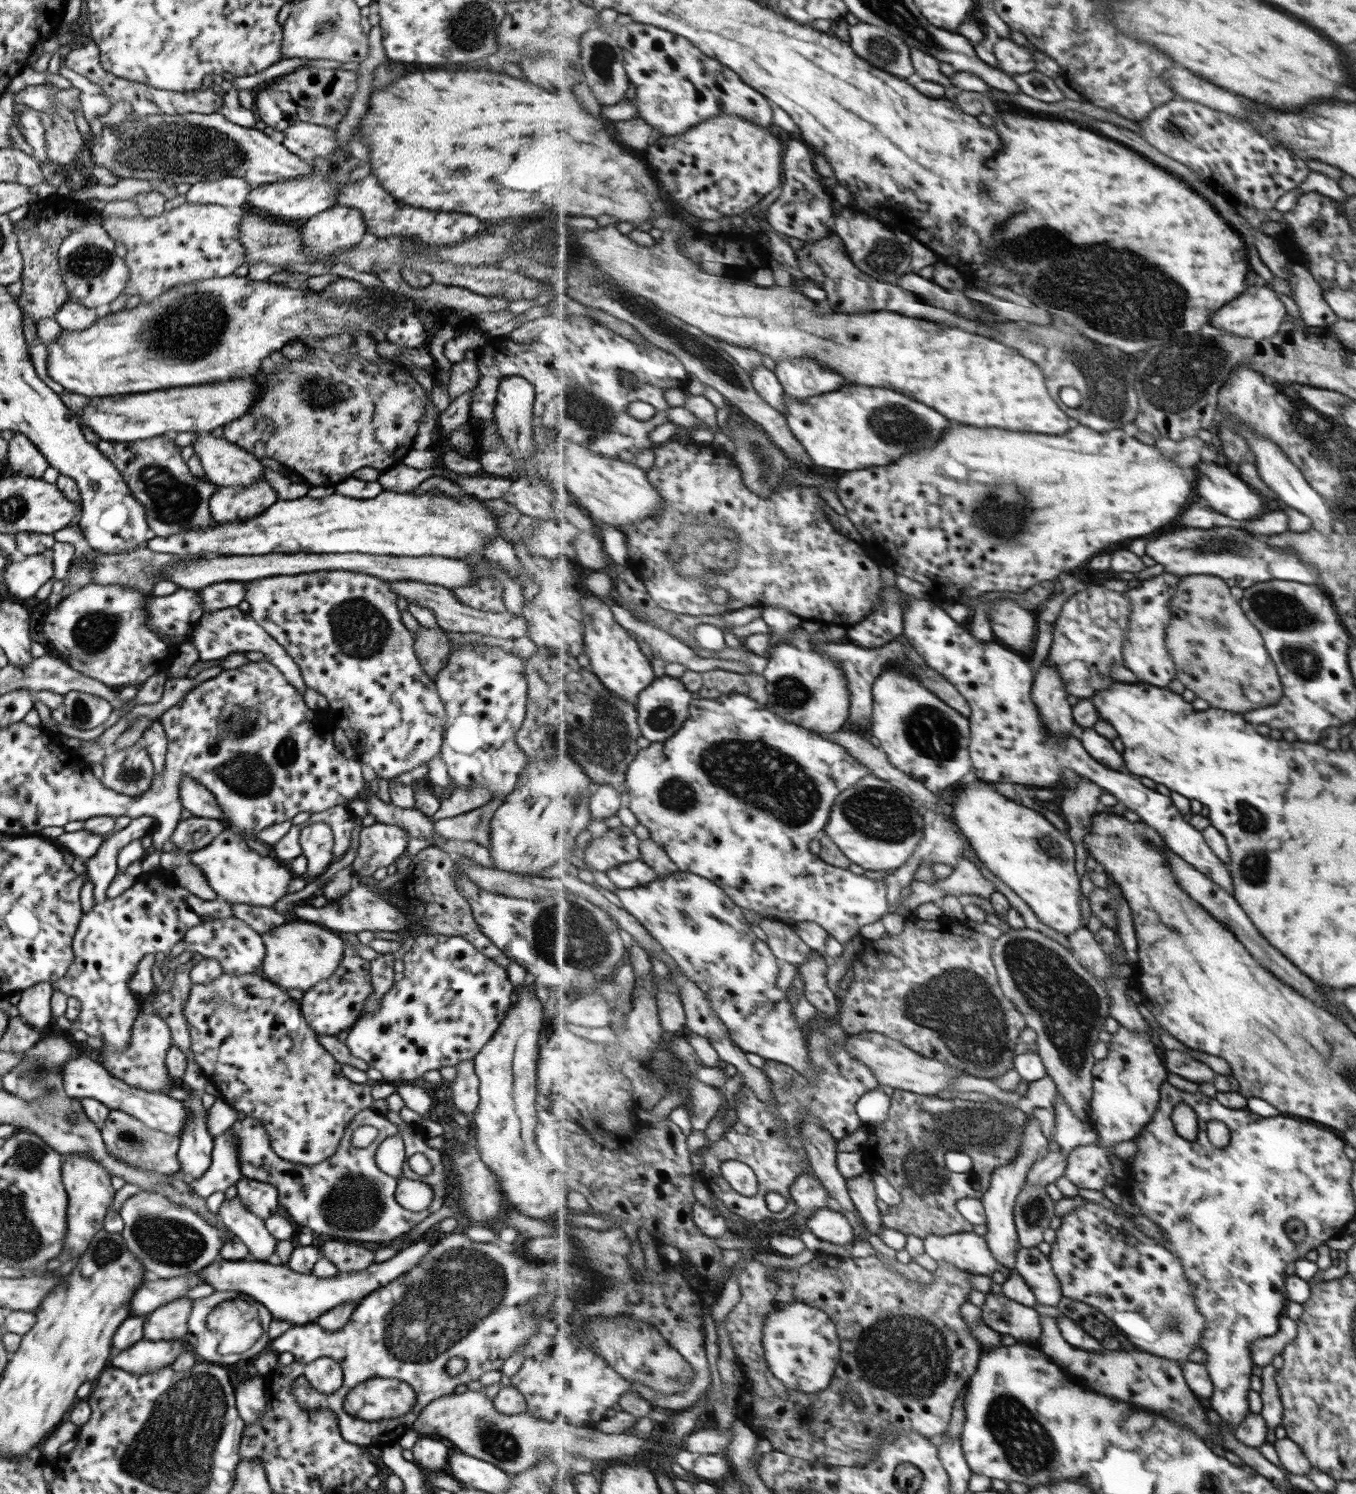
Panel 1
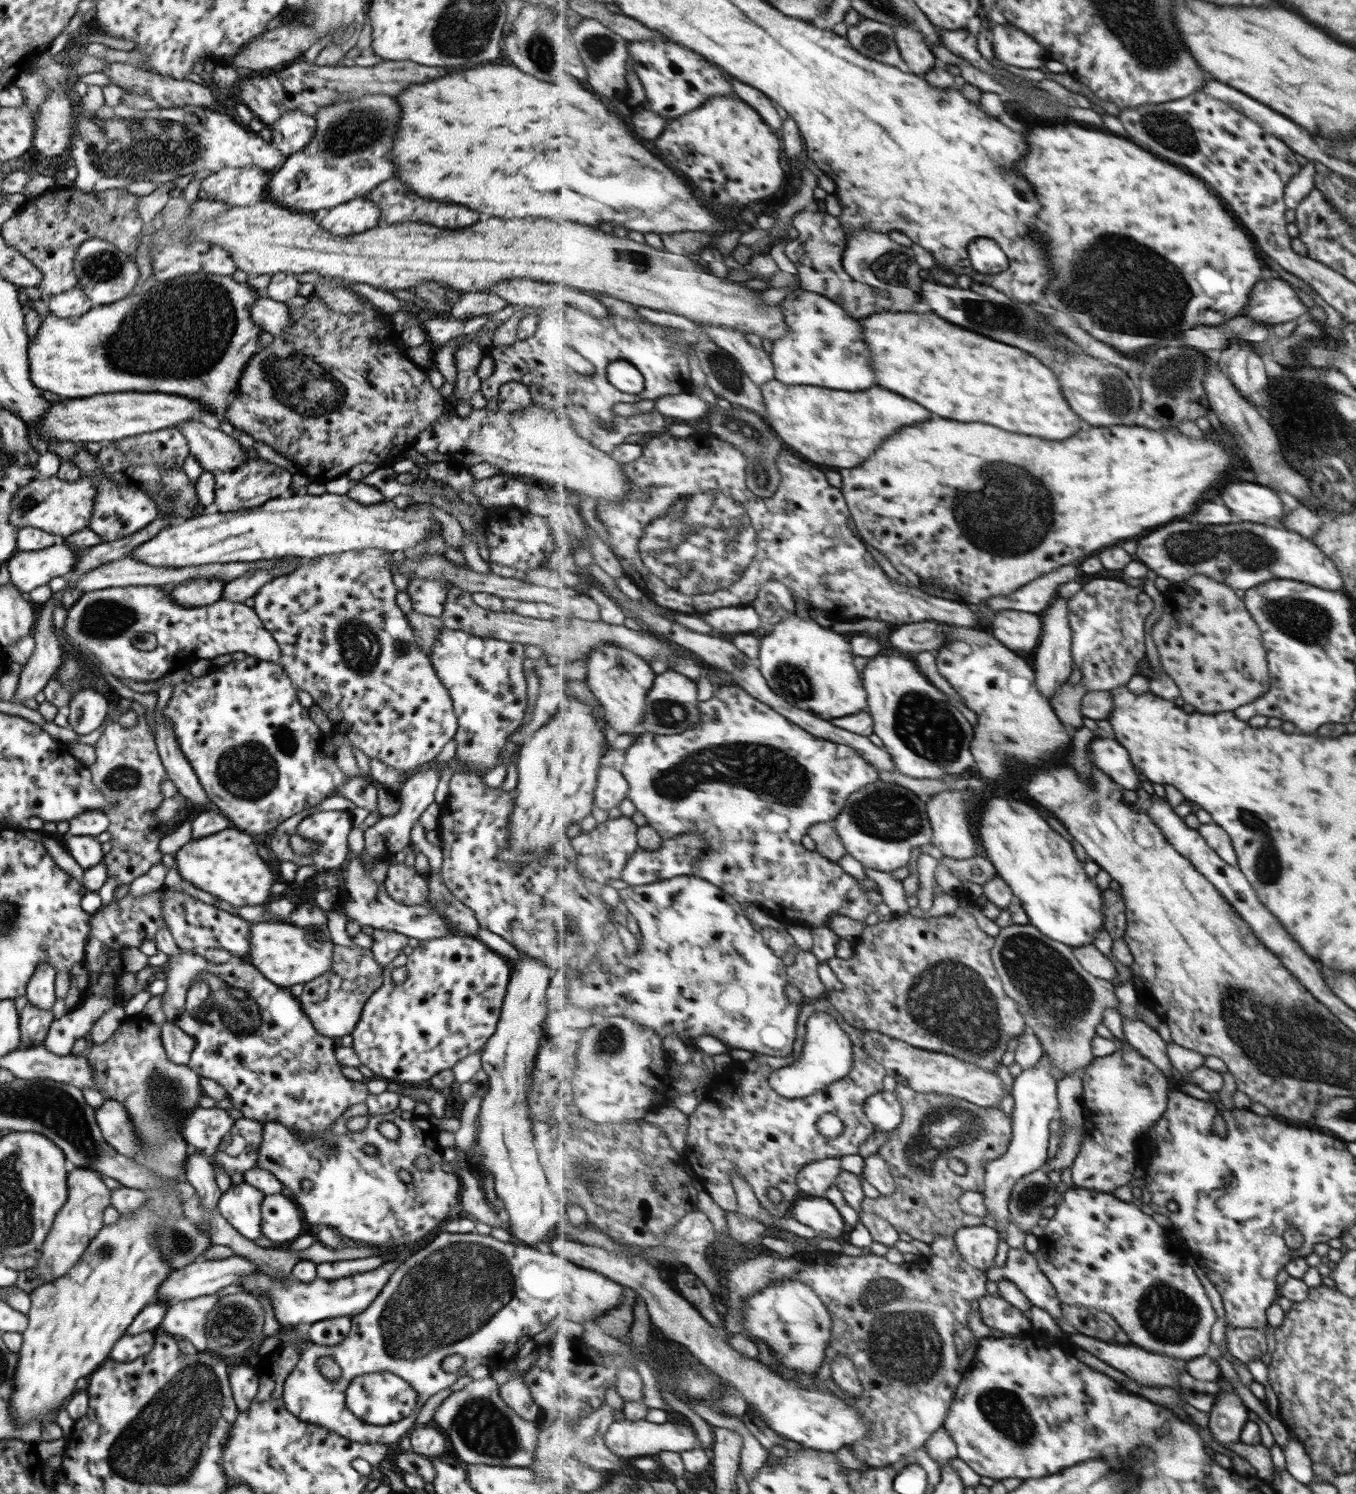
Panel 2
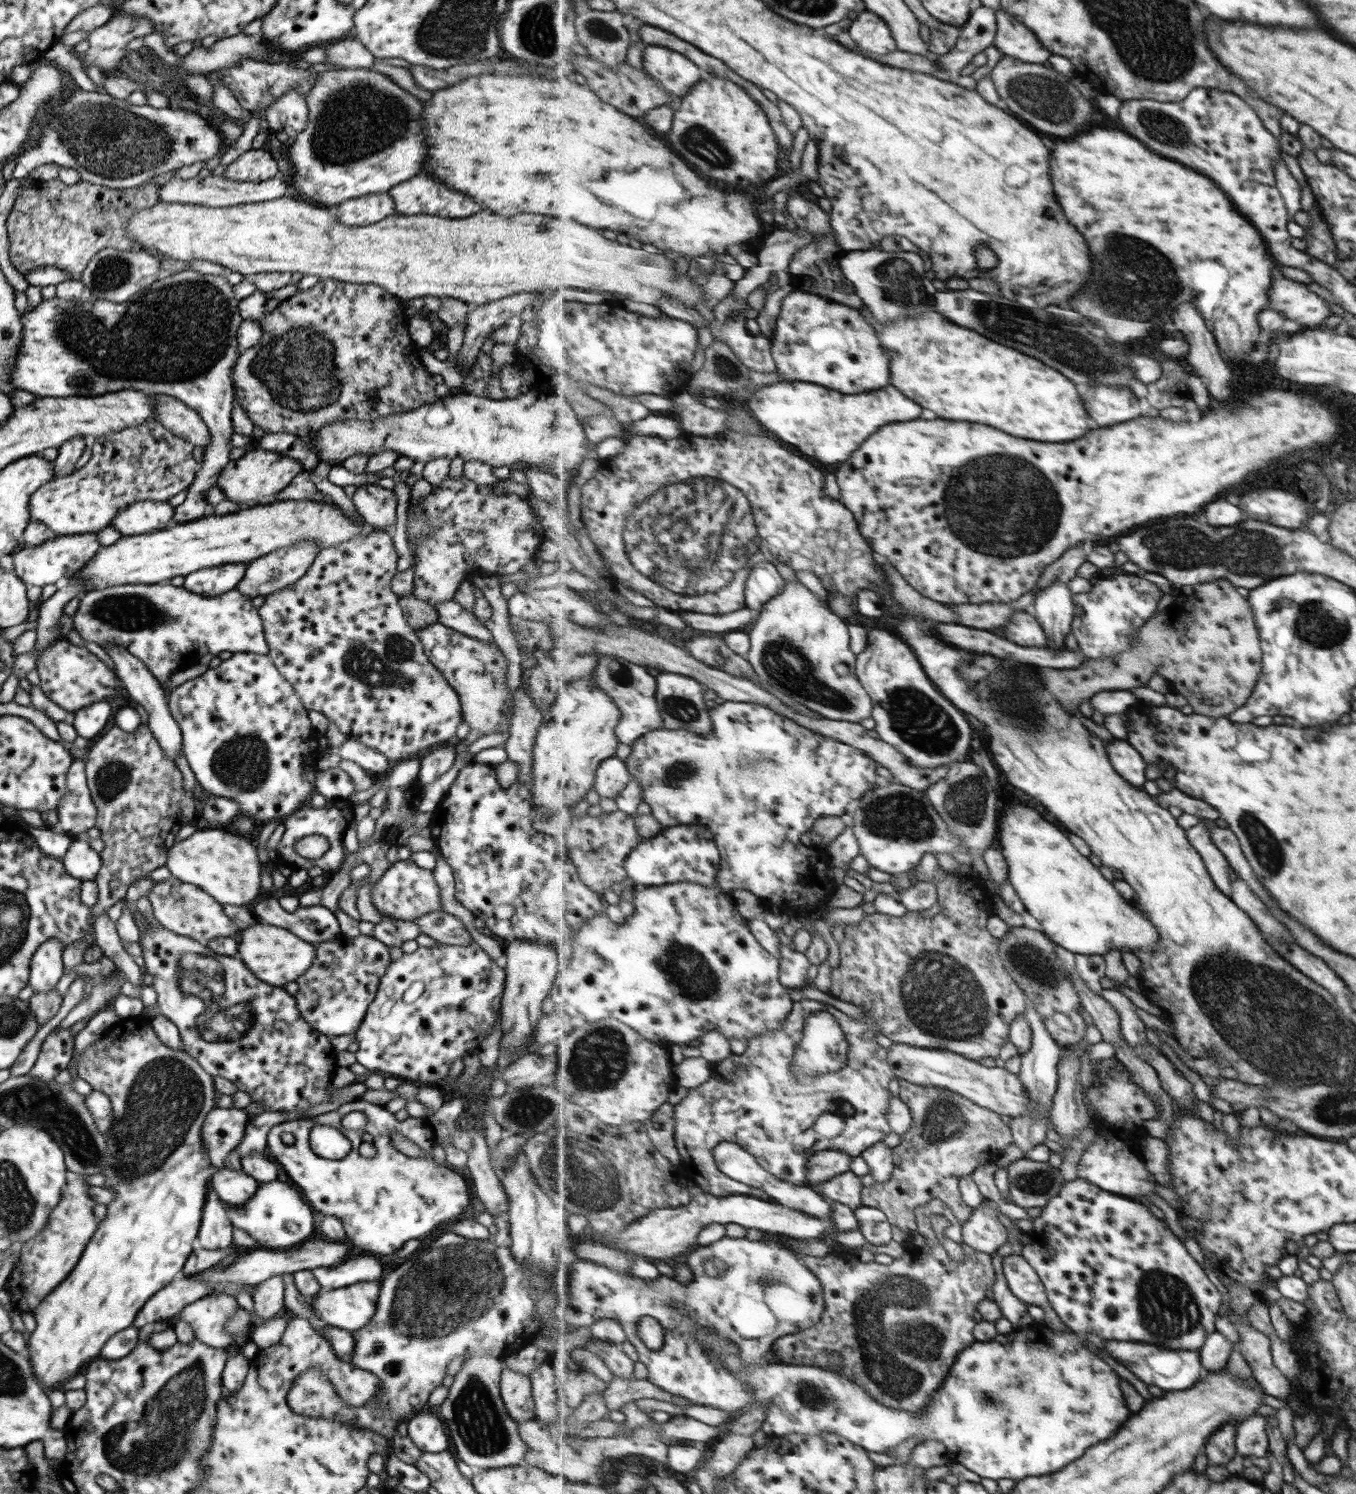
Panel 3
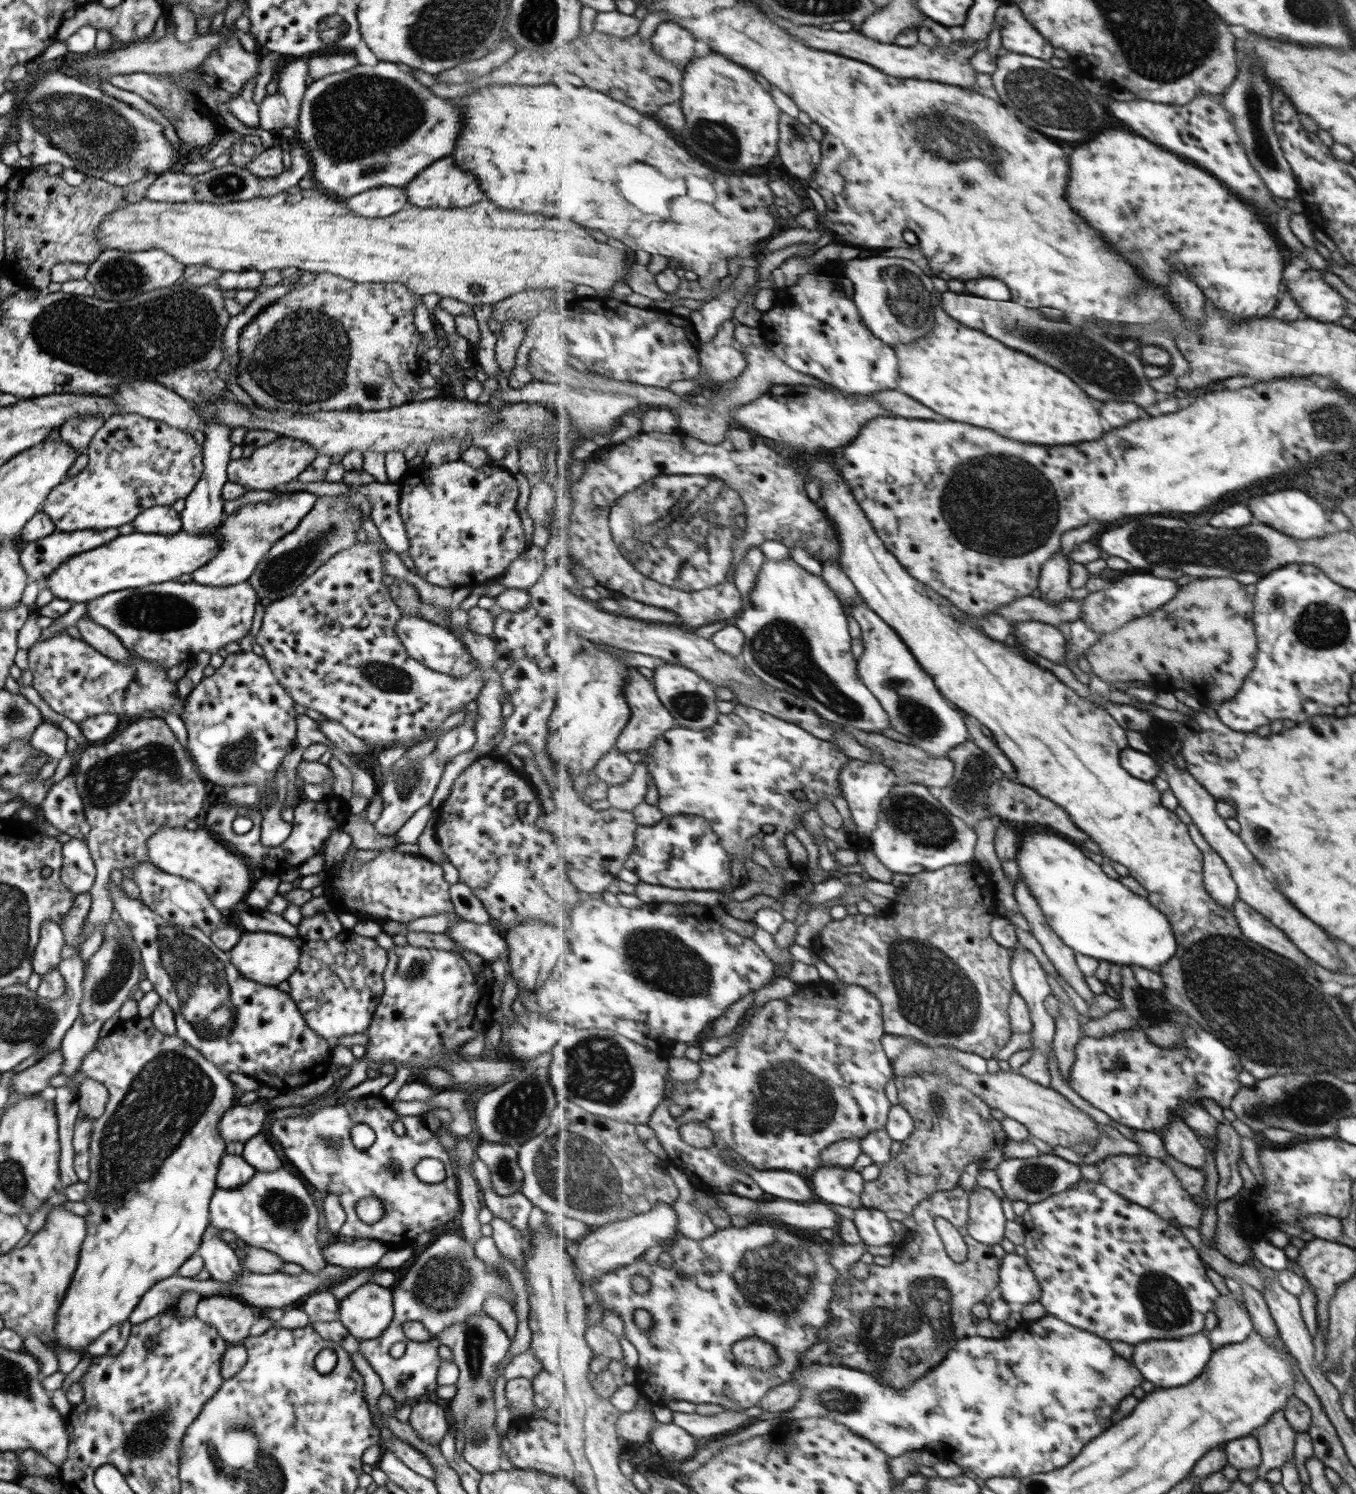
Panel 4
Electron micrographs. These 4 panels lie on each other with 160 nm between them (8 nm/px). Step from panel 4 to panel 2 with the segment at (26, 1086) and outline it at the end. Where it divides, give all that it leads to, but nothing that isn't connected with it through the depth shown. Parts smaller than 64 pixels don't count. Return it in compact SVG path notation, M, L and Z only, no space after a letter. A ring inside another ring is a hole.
M162 884L161 890L138 897L127 893L120 899L111 899L105 906L100 906L94 914L90 915L89 932L82 958L88 978L84 997L76 1008L51 1021L42 1042L50 1053L57 1056L69 1055L74 1040L87 1036L91 1026L103 1012L117 1004L119 991L114 991L114 984L123 972L122 951L130 946L138 948L144 940L154 941L155 932L159 928L167 927L161 918L163 889L165 886Z

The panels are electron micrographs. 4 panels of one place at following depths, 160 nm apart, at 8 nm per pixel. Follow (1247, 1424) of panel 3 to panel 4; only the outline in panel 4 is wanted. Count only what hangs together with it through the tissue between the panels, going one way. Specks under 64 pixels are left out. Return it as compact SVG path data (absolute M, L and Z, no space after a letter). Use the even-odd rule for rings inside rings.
M1253 1433L1223 1444L1227 1463L1237 1470L1252 1469L1260 1463L1260 1445Z

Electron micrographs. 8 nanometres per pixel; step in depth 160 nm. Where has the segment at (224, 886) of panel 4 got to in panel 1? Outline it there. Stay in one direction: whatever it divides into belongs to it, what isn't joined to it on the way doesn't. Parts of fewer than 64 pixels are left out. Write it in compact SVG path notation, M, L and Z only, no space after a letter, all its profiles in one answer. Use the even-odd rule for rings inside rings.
M231 827L224 828L209 844L189 852L188 862L201 870L207 884L217 897L227 903L249 906L273 906L287 890L287 884L294 875L288 865L278 861L271 854L260 856L245 845L241 833Z

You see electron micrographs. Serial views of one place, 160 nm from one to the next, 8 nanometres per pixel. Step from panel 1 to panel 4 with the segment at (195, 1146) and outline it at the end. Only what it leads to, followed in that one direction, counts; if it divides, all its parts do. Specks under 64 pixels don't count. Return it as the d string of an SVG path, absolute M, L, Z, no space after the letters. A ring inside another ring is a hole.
M209 1224L200 1238L196 1253L201 1256L203 1268L208 1270L209 1278L228 1283L236 1279L241 1268L236 1252L219 1238L219 1233L218 1228Z

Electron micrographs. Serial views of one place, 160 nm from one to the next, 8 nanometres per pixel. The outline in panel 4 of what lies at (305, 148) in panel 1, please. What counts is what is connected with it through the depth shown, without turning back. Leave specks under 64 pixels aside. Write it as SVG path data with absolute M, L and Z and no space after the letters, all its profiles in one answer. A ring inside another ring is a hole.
M308 57L297 58L283 67L277 67L275 72L276 91L258 104L258 128L272 133L298 124L300 104L306 89Z

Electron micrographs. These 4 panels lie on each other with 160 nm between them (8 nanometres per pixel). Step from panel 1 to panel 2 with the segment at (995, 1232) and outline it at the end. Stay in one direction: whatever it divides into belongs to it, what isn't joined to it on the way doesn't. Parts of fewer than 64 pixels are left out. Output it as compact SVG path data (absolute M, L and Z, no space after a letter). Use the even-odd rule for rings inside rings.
M1046 1055L1038 1062L1035 1068L1024 1069L1013 1083L1012 1096L1015 1100L1015 1109L1012 1112L1013 1139L1008 1152L987 1165L985 1204L992 1218L998 1222L996 1226L1003 1238L1007 1237L1010 1223L1010 1200L1013 1189L1021 1178L1043 1168L1048 1163L1050 1138L1049 1124L1051 1120L1061 1120L1061 1110L1058 1099L1058 1081L1052 1077L1050 1068L1053 1067L1050 1058Z

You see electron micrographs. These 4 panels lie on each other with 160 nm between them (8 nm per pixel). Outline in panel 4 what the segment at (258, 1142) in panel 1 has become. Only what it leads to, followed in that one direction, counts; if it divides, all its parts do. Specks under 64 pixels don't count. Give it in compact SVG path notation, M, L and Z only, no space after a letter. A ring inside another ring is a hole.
M367 1097L361 1100L346 1101L341 1104L328 1104L323 1108L314 1108L309 1113L297 1117L281 1118L275 1120L269 1126L267 1135L270 1140L279 1145L285 1158L295 1166L297 1175L301 1179L306 1180L315 1190L324 1193L331 1193L339 1197L345 1218L344 1223L339 1229L348 1240L368 1238L369 1240L380 1240L385 1244L385 1250L404 1249L415 1243L418 1234L427 1232L439 1224L445 1224L448 1220L458 1217L460 1214L461 1204L458 1198L458 1182L455 1176L455 1167L451 1163L451 1159L447 1151L443 1149L443 1145L439 1143L436 1132L429 1131L420 1121L419 1117L396 1116L386 1102L379 1102L378 1098ZM399 1120L405 1127L403 1136L394 1136L391 1125ZM355 1124L365 1124L373 1130L374 1142L366 1150L356 1150L349 1140L349 1130ZM327 1142L337 1142L339 1149L329 1147ZM421 1158L435 1158L443 1164L445 1171L445 1179L437 1184L423 1184L419 1182L414 1174L414 1167ZM391 1165L397 1165L397 1174L391 1174ZM375 1197L379 1199L383 1207L383 1214L379 1220L365 1224L359 1220L355 1212L355 1203L361 1198Z

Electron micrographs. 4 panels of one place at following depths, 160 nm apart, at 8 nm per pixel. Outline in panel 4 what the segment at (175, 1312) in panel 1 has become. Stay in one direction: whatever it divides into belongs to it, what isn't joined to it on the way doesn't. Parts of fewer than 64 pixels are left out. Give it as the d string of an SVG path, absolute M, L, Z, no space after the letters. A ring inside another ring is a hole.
M217 1295L199 1299L194 1315L212 1326L225 1342L247 1337L249 1326L258 1316L254 1308L241 1300Z

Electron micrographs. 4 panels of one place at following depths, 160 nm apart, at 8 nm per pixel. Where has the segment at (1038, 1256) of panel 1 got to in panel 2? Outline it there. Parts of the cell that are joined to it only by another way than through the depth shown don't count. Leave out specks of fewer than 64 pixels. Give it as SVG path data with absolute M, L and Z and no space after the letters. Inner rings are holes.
M1009 1246L1007 1258L1000 1268L993 1266L985 1271L987 1280L999 1282L1009 1279L1031 1299L1034 1306L1050 1312L1059 1324L1059 1319L1064 1319L1062 1302L1058 1297L1057 1289L1047 1278L1043 1269L1039 1267L1037 1258L1027 1248L1011 1248Z

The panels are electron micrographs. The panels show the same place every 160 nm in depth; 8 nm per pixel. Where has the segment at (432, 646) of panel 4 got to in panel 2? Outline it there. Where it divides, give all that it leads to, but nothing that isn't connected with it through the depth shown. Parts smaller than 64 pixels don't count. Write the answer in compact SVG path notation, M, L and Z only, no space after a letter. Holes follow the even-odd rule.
M443 627L433 641L428 658L431 667L449 692L453 715L457 718L455 740L456 769L469 769L484 776L495 768L506 740L520 726L527 711L531 682L523 676L524 646L493 638L477 637Z

